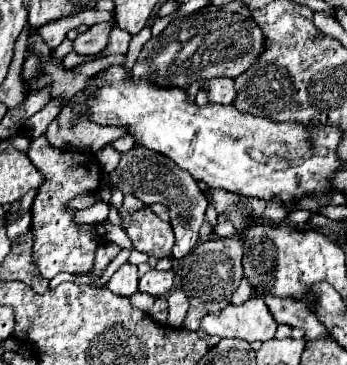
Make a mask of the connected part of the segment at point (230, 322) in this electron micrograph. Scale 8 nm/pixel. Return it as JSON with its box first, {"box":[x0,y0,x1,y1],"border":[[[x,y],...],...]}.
{"box":[202,296,278,342],"border":[[[252,296],[240,306],[228,304],[218,314],[208,314],[202,318],[202,330],[208,334],[218,334],[220,338],[242,338],[248,342],[266,342],[274,338],[278,324],[262,298]]]}

